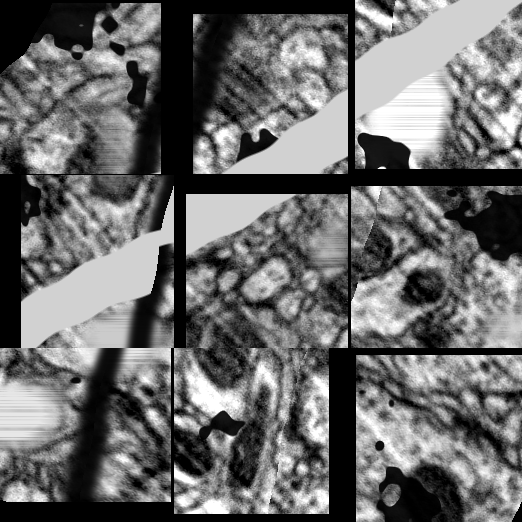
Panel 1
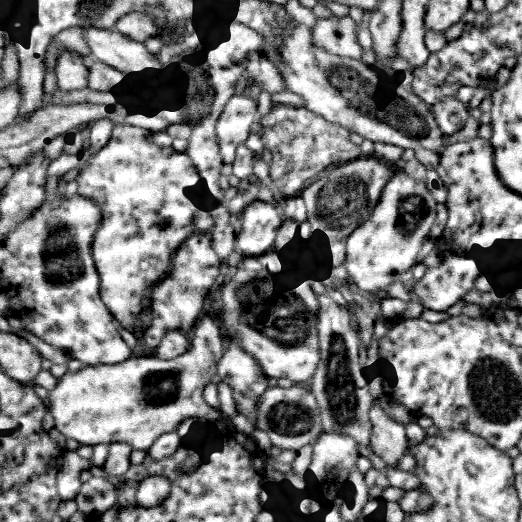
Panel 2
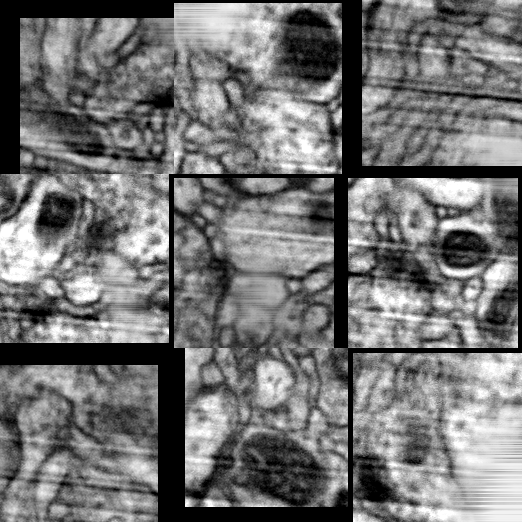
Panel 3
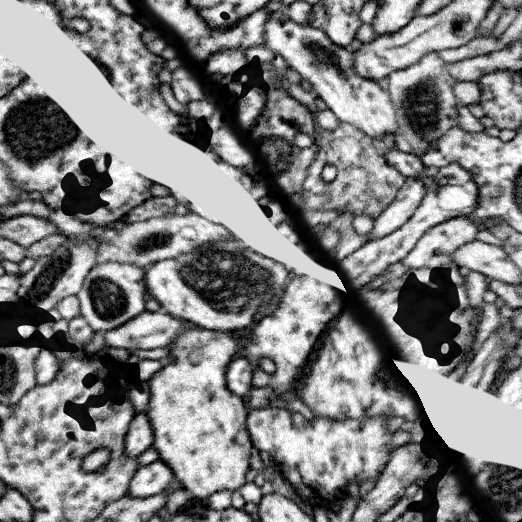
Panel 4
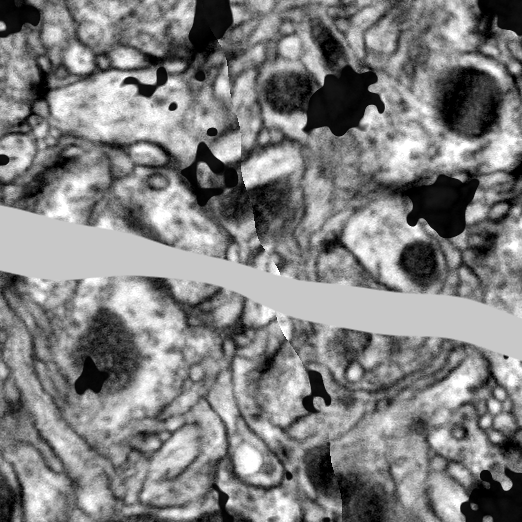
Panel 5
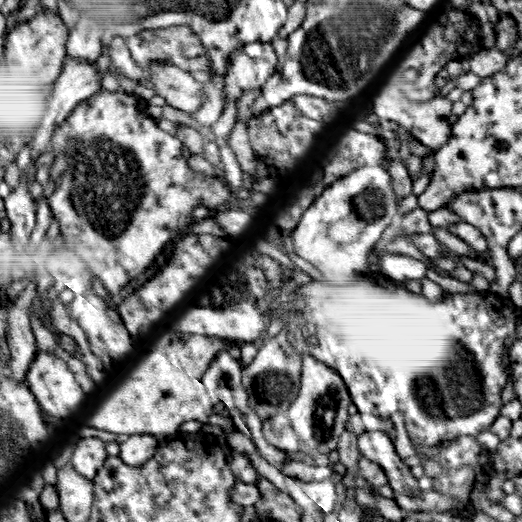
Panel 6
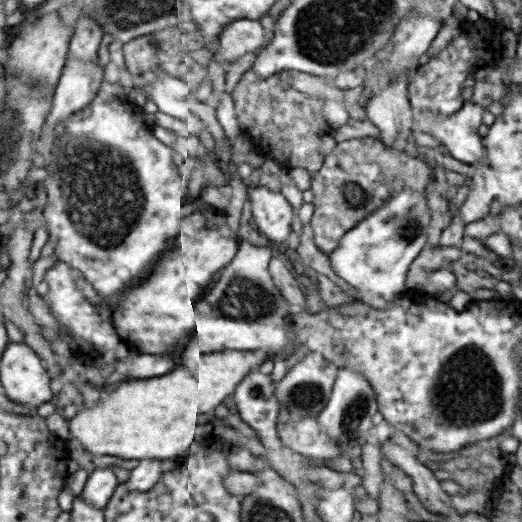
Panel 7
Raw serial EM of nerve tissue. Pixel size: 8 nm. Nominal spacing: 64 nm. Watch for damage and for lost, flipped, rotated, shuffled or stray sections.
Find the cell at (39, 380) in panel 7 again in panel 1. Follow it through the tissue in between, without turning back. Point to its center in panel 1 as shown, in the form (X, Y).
(27, 239)

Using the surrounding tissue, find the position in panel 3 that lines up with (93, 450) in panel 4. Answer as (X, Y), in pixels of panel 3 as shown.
(328, 314)

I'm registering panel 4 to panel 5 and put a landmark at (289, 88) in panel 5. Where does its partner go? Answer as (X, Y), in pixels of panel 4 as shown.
(105, 296)

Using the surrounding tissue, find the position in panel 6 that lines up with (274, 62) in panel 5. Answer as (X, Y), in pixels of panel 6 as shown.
(259, 423)

